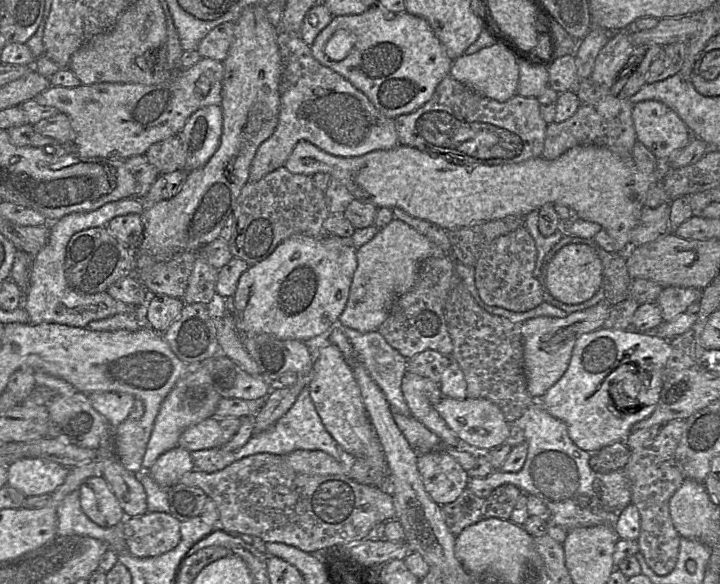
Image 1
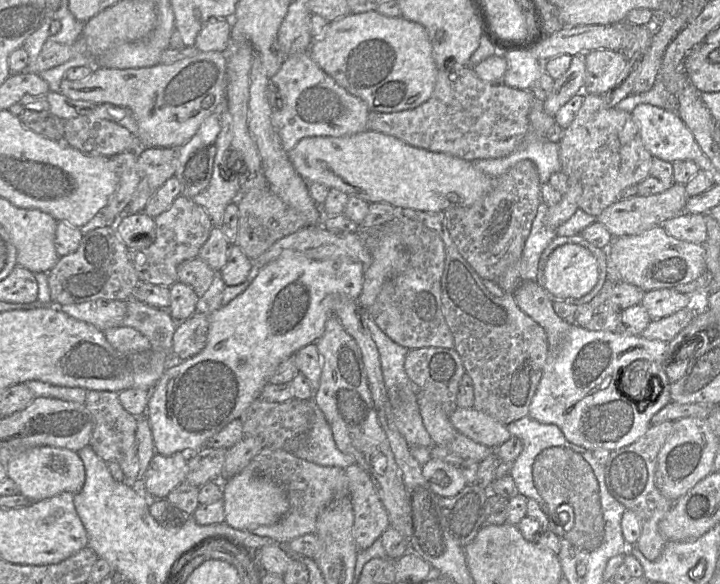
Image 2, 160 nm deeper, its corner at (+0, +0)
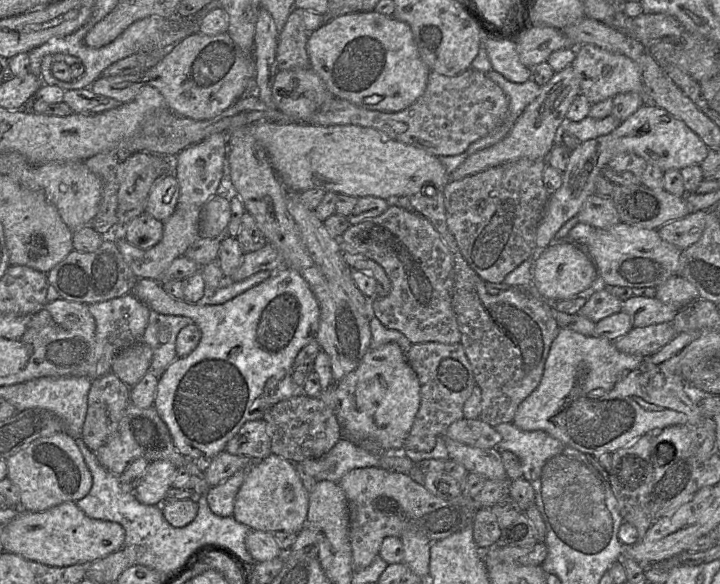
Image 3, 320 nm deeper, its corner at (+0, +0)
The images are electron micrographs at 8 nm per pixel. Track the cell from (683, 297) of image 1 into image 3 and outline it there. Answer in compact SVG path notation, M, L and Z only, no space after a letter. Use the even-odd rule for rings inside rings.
M636 296L624 300L622 304L622 311L630 316L634 328L671 323L678 309L664 304L656 297Z

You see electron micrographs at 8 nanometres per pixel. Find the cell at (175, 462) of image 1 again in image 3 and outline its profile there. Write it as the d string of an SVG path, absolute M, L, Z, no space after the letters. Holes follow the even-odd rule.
M169 461L149 462L144 476L133 491L135 497L146 505L161 505L172 487L175 471L176 466Z

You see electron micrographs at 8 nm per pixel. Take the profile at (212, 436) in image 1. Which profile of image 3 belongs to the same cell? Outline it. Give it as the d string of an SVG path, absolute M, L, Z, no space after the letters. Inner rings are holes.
M263 419L245 422L227 442L225 451L233 455L247 456L253 461L262 460L272 454L266 422Z

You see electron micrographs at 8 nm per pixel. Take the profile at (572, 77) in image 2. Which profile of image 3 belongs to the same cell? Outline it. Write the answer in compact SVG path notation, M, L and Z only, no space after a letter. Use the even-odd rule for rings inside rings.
M571 65L556 72L549 82L541 87L539 96L523 110L510 132L498 143L469 156L450 174L450 179L460 180L520 158L546 161L548 153L555 144L556 133L562 130L561 125L566 119L568 109L580 93L579 79Z

